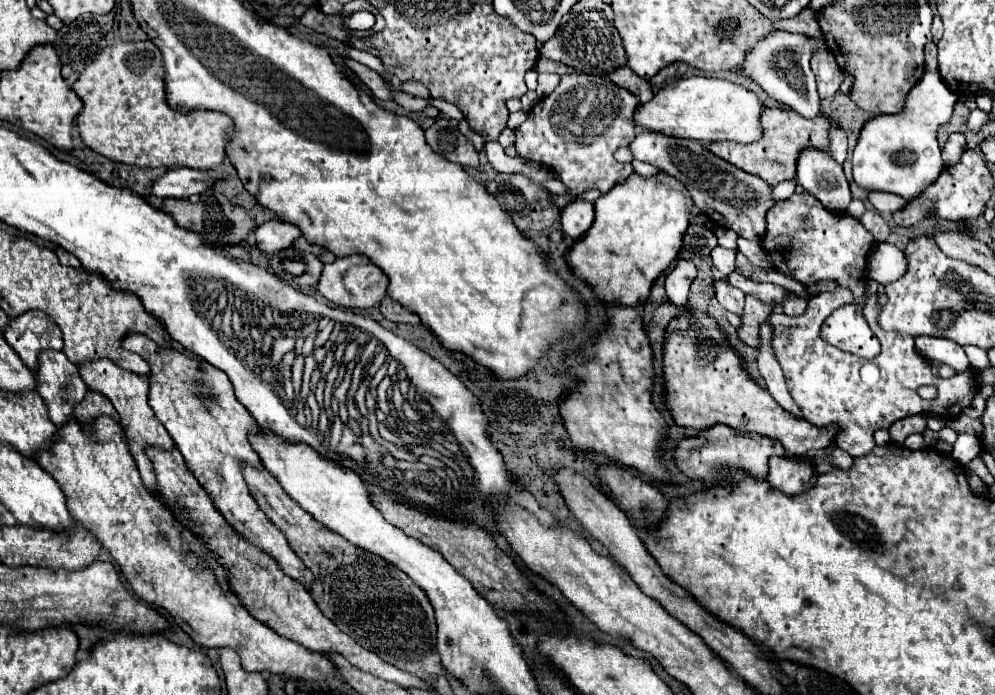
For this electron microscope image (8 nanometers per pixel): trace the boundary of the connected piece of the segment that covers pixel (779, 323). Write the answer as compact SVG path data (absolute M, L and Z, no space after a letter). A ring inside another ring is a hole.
M838 288L834 292L820 292L814 294L812 298L808 298L808 308L804 314L800 316L786 316L786 314L770 314L770 324L774 326L774 354L784 370L786 376L786 384L788 390L794 398L794 402L800 406L804 420L808 420L810 424L818 426L818 428L826 428L826 426L836 426L838 434L834 438L834 444L842 450L846 450L850 456L860 458L868 452L874 450L876 442L874 442L874 430L878 428L890 428L896 420L912 416L912 414L934 414L940 418L954 418L962 412L962 408L976 396L978 388L974 382L974 370L966 370L962 374L956 374L954 378L946 380L946 378L936 378L930 370L930 362L920 356L916 352L914 346L914 338L912 336L900 336L896 332L884 332L878 326L878 308L876 308L876 296L872 296L866 306L864 306L864 318L870 324L870 330L874 332L874 336L880 340L882 344L882 352L876 358L860 358L854 356L850 352L842 352L834 346L830 346L826 340L822 340L820 336L820 326L822 322L840 306L854 302L854 294L848 288ZM920 386L934 386L938 390L934 400L924 400L918 394Z

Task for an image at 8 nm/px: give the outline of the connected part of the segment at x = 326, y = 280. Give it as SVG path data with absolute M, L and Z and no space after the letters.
M354 254L346 258L336 258L332 264L324 266L318 282L318 292L336 306L368 310L382 302L382 298L386 296L386 284L388 284L388 278L380 268L376 268L372 262L368 264L368 258Z

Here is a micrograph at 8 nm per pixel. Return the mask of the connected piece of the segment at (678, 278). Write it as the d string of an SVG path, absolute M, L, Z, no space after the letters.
M678 260L676 268L666 276L666 296L674 306L686 306L688 290L696 278L696 266L692 260Z

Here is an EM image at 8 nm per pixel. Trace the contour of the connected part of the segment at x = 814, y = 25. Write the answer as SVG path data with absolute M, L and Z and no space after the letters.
M806 8L798 16L773 22L774 27L778 30L790 33L804 34L812 38L822 38L823 33L817 21L816 11Z

